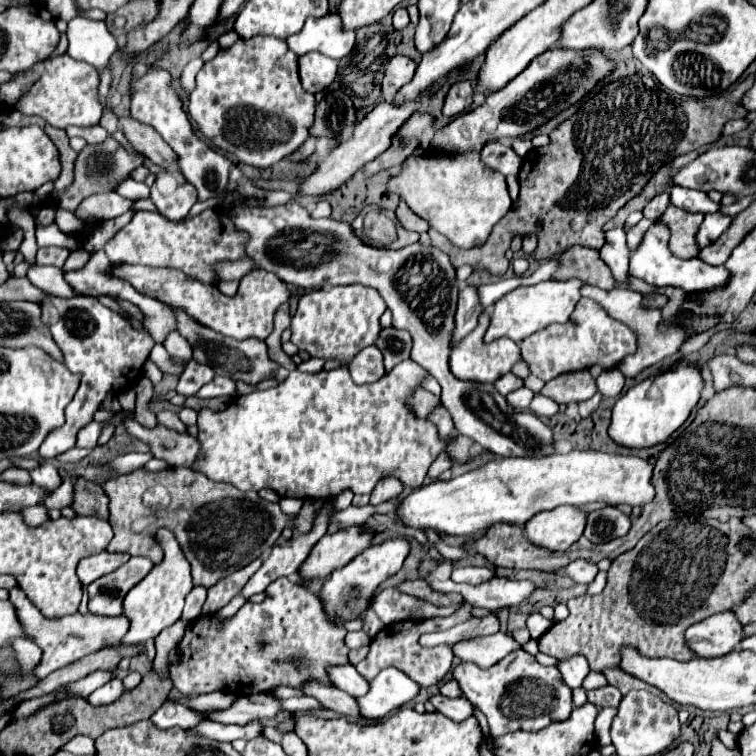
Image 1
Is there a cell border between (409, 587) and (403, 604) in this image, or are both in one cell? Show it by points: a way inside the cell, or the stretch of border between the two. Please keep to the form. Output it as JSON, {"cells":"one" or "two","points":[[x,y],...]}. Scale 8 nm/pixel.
{"cells":"two","points":[[396,587],[403,593],[415,595],[415,597],[425,599],[425,601],[429,601],[433,605],[454,606],[462,603]]}

